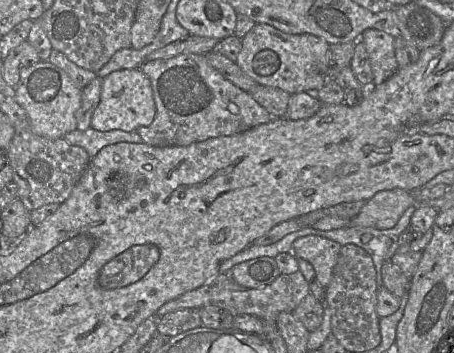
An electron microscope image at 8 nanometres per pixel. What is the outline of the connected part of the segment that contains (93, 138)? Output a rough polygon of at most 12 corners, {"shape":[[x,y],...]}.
{"shape":[[88,128],[74,130],[64,139],[93,158],[105,146],[141,143],[136,131]]}

